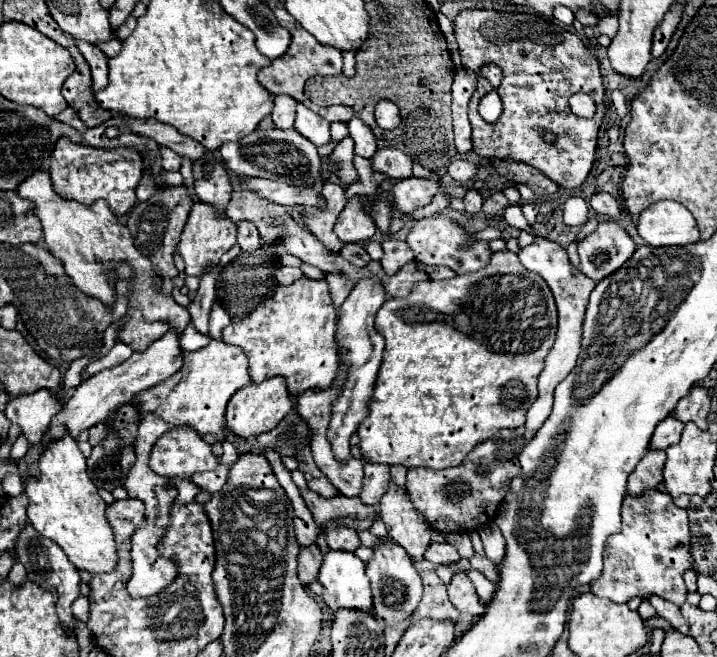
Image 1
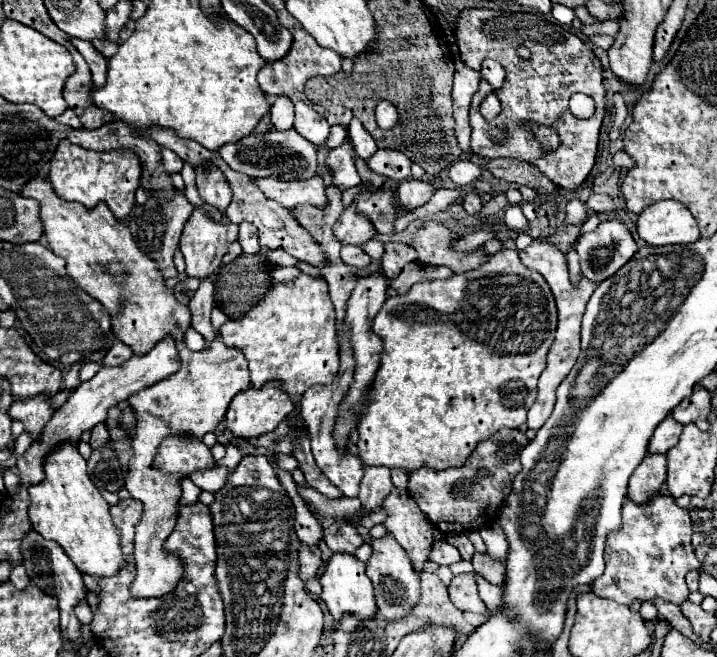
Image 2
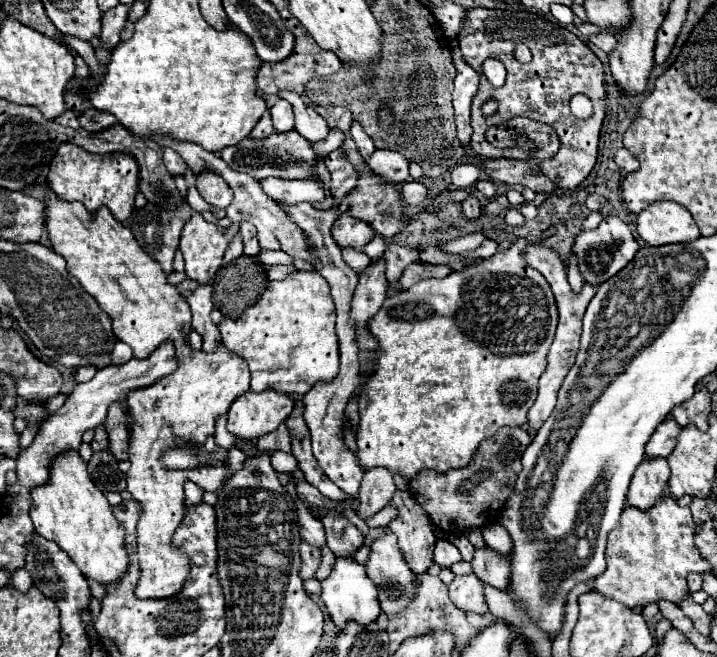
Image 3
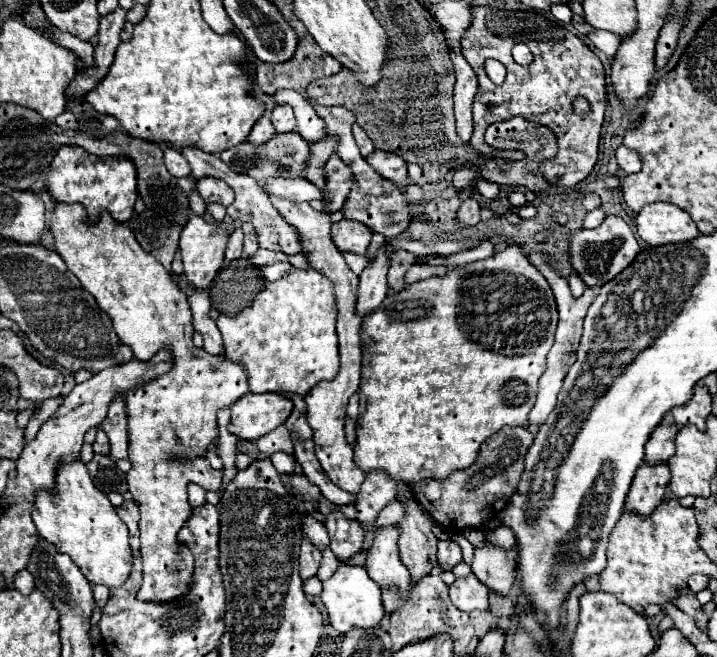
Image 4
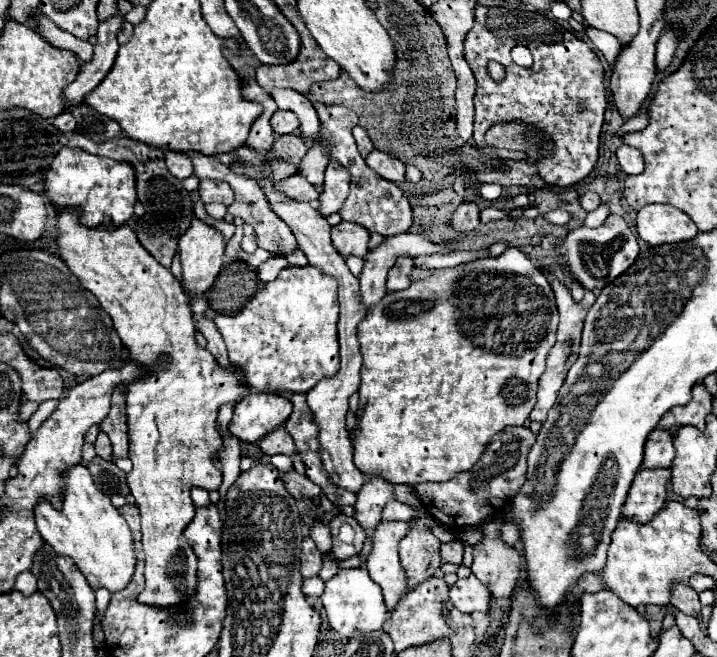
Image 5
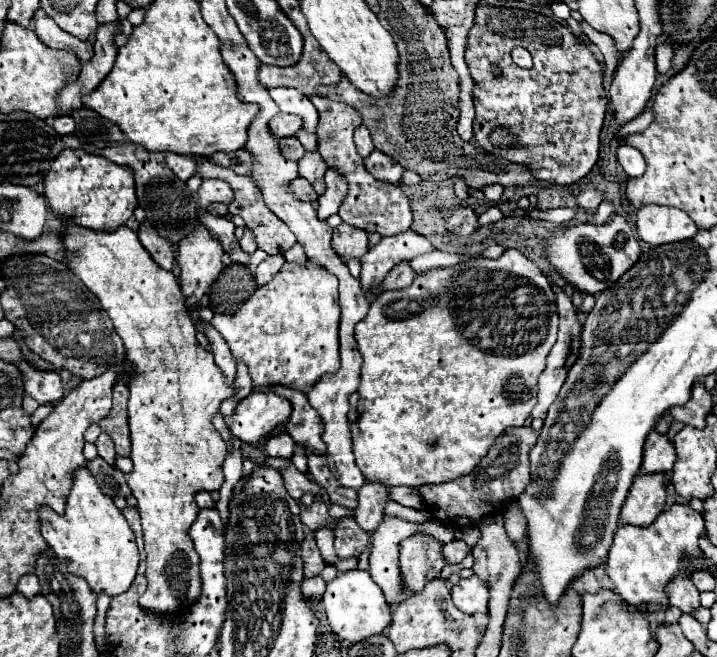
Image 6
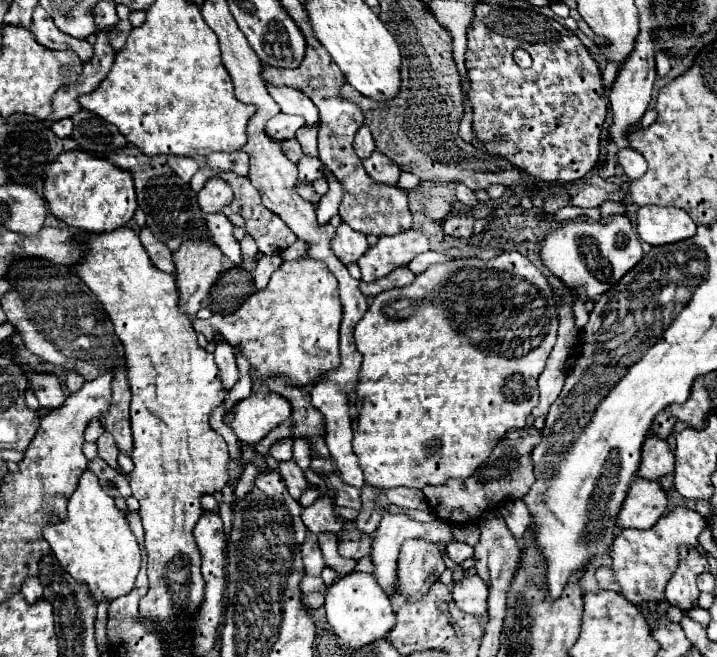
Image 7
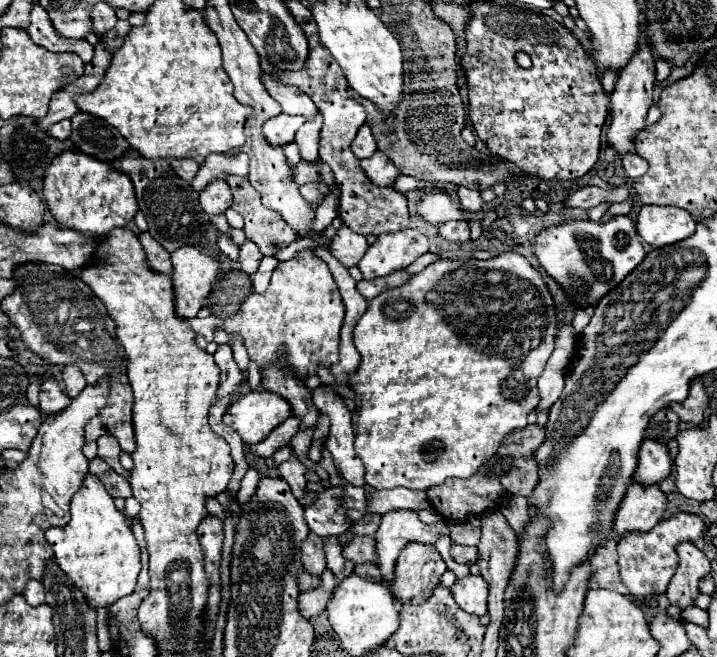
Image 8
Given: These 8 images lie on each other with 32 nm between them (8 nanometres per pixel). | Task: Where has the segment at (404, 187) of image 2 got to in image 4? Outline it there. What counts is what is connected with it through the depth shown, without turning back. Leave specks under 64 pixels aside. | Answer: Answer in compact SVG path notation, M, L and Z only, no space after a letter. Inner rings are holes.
M410 184L410 186L406 186L404 196L406 196L406 200L408 200L410 204L418 204L418 202L422 200L422 196L424 196L424 188L418 186L418 184Z

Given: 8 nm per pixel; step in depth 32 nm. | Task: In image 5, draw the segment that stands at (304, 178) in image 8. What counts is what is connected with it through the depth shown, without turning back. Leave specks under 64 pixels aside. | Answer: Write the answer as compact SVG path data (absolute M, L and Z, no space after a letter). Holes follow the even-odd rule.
M316 142L314 148L308 150L308 156L304 158L304 168L302 174L314 184L314 186L322 186L324 184L324 170L328 166L328 150L326 146L322 146L322 142Z

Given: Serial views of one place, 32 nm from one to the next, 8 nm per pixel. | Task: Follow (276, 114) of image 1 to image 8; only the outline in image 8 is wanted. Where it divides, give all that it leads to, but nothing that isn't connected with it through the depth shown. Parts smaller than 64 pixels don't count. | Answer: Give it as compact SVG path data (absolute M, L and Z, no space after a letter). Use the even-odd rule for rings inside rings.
M278 114L276 118L268 120L264 124L264 136L268 138L270 144L288 144L294 140L296 130L304 124L304 116L288 116L288 114Z

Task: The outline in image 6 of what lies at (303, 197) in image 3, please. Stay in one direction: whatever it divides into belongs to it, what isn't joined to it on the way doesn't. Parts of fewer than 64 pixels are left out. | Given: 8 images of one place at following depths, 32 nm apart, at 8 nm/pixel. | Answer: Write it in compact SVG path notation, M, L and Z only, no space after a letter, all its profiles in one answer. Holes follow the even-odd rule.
M294 178L290 184L288 184L288 190L296 196L296 198L300 198L300 200L306 200L306 202L312 202L312 200L316 200L318 198L318 194L316 194L316 190L312 188L312 184L308 182L308 180L304 180L304 178Z

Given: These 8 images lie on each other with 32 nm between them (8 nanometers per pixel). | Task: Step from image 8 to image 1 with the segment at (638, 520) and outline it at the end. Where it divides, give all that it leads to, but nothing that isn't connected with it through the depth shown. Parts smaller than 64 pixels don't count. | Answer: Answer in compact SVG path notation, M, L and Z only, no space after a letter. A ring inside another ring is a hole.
M652 450L644 454L644 458L636 464L632 474L628 476L628 494L640 494L644 488L658 486L662 482L662 468L666 462L664 450Z

